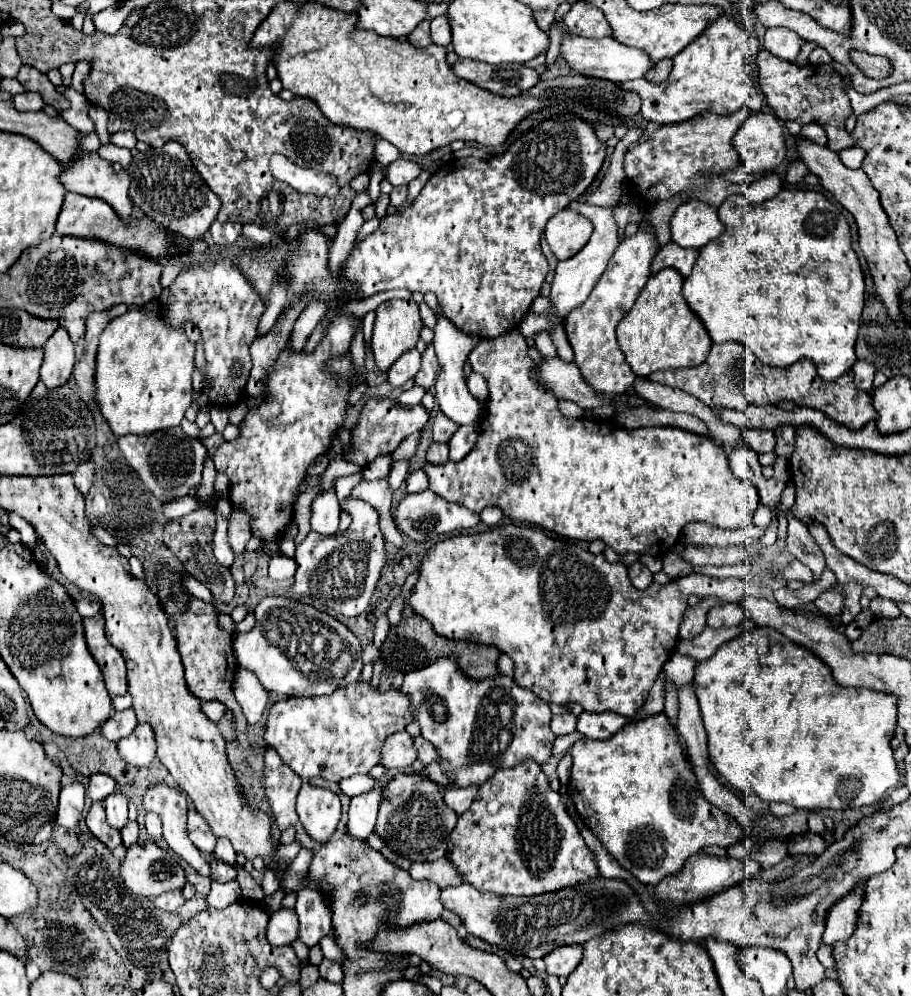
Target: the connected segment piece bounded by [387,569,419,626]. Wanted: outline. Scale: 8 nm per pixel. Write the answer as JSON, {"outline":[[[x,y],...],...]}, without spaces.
{"outline":[[[415,569],[411,574],[409,574],[404,585],[401,588],[400,594],[392,602],[390,608],[387,611],[387,617],[390,626],[396,626],[400,622],[404,606],[410,597],[412,588],[417,582],[418,577],[419,570]]]}

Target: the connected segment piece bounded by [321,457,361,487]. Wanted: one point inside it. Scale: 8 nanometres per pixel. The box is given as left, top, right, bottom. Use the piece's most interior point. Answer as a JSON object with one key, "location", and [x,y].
{"location":[338,468]}

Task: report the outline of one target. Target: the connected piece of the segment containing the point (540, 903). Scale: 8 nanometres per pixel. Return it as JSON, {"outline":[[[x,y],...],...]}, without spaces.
{"outline":[[[597,877],[583,887],[569,887],[565,891],[537,897],[481,893],[471,883],[463,883],[459,887],[441,889],[441,903],[445,909],[451,909],[463,919],[463,925],[471,935],[487,941],[489,945],[507,949],[513,955],[525,955],[531,959],[545,957],[561,945],[585,943],[623,923],[649,923],[649,915],[635,891],[621,879],[605,877]]]}

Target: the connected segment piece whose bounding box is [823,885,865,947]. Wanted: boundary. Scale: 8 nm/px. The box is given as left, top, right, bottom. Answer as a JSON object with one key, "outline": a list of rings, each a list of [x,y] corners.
{"outline":[[[857,885],[845,899],[841,899],[841,903],[835,903],[829,909],[823,943],[833,947],[835,943],[847,941],[849,935],[853,935],[857,927],[857,917],[859,917],[859,907],[863,903],[863,895],[865,895],[865,887]]]}

